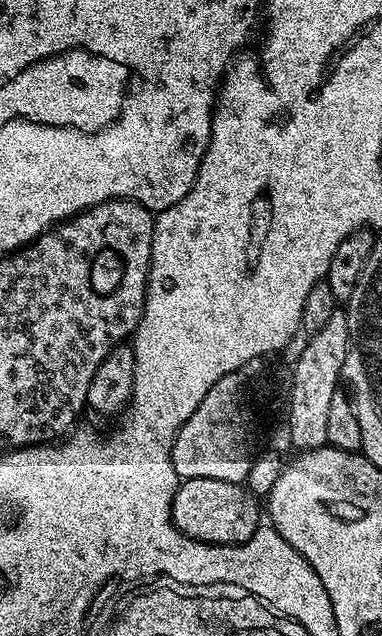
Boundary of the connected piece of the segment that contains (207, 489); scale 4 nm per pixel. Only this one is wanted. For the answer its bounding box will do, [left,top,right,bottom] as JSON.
[172,478,262,544]

